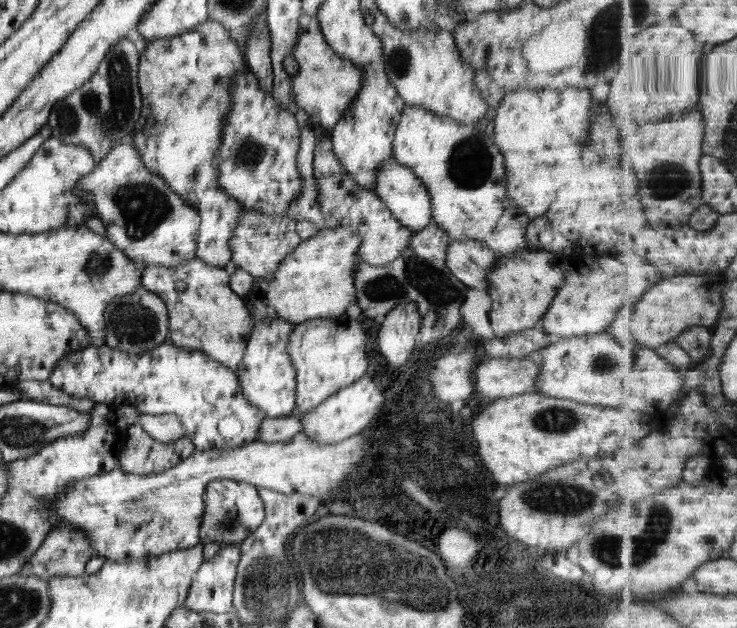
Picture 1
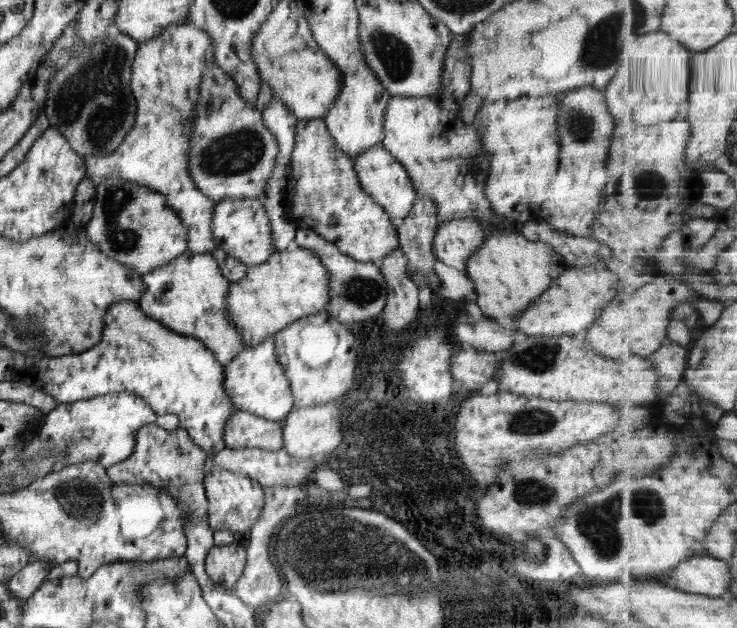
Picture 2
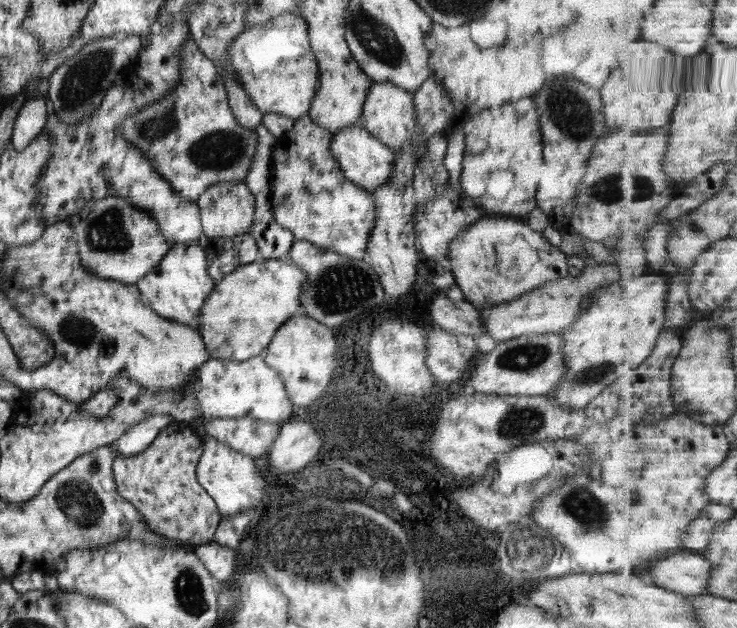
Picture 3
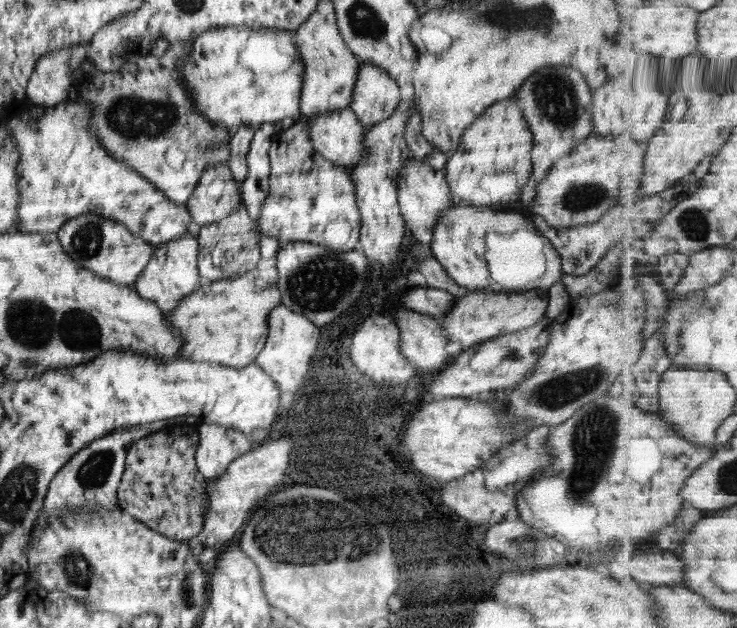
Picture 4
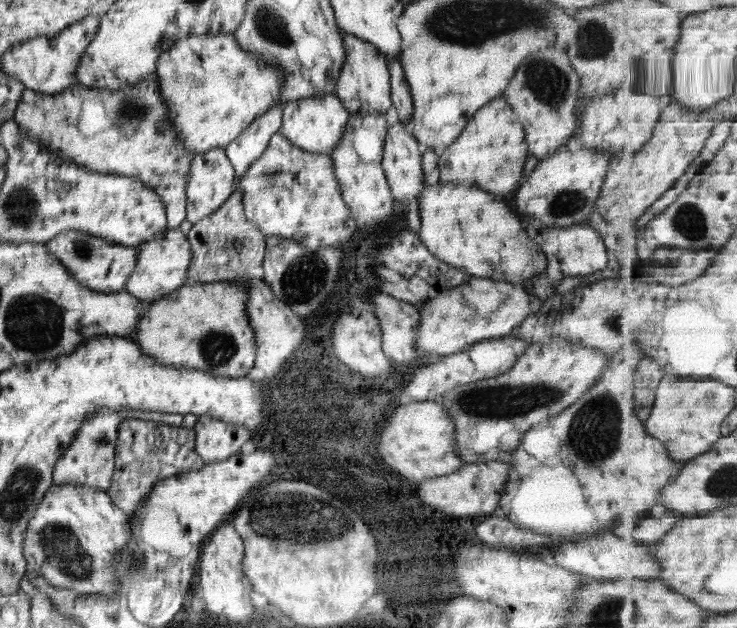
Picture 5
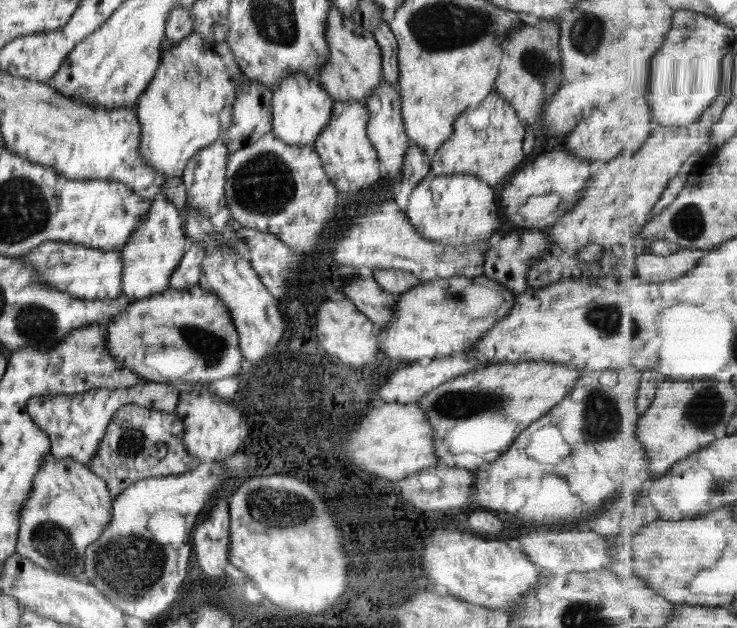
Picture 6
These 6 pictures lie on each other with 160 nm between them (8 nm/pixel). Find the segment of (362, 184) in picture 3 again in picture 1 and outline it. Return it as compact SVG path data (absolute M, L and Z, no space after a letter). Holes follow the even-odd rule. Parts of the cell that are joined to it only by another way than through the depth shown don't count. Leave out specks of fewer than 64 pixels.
M390 157L377 166L377 175L375 175L373 182L375 182L373 192L403 226L406 226L410 231L415 231L430 224L432 216L428 192L423 188L419 178L415 178L411 170L407 169L407 166L401 166Z

